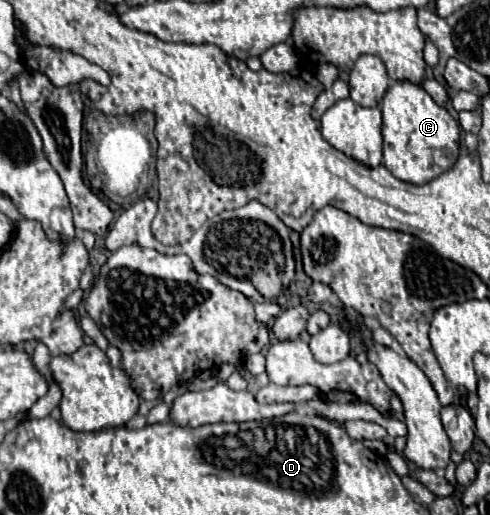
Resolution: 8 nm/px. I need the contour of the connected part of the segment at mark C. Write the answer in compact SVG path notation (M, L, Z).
M396 80L384 94L382 118L384 166L398 180L410 184L426 184L456 162L460 128L448 110L438 106L420 84Z

